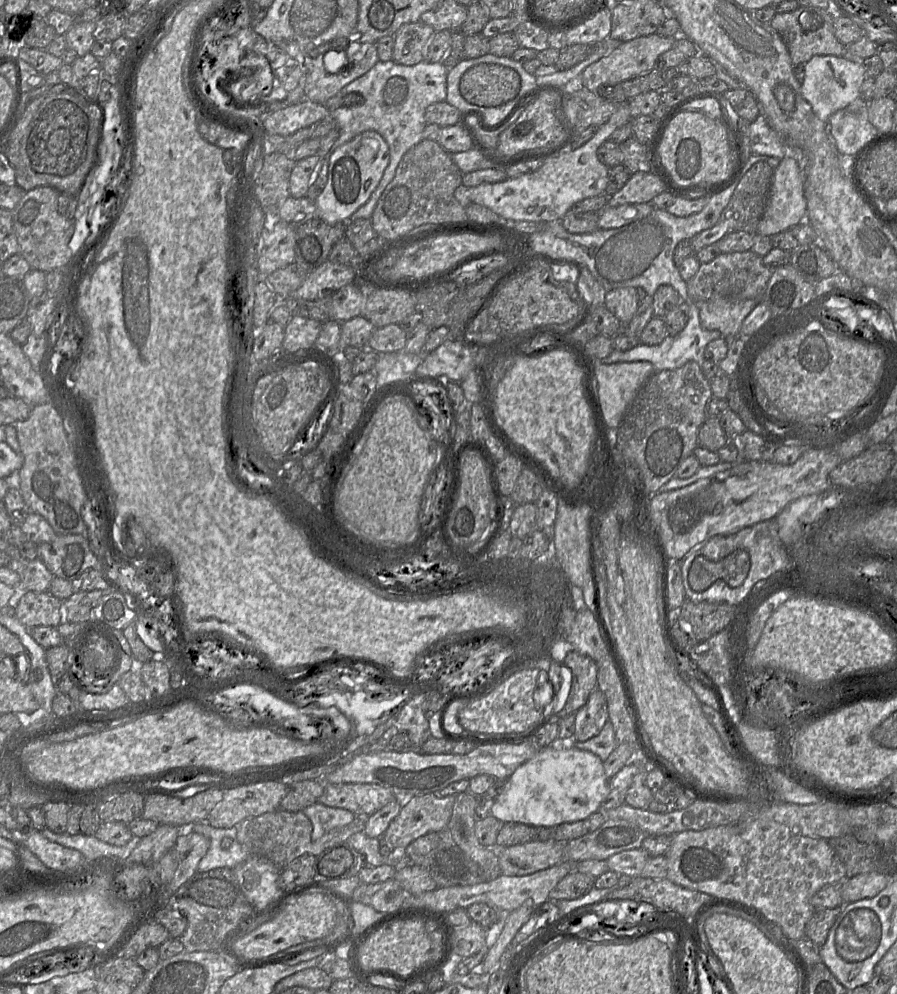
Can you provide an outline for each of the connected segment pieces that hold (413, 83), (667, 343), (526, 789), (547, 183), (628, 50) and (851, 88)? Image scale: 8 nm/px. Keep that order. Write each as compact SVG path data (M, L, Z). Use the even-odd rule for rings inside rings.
M393 60L378 61L366 74L341 89L341 93L359 93L363 96L361 105L340 107L331 111L339 136L335 148L353 139L358 134L372 130L378 132L389 146L390 160L383 177L368 201L360 206L351 219L371 219L376 204L395 176L395 171L404 154L423 139L427 125L425 113L435 103L446 101L447 68L443 62L426 60L413 66L398 64Z
M689 302L689 308L690 308L690 311L689 311L688 322L685 328L677 336L668 335L658 345L645 345L645 344L639 343L636 347L628 351L620 351L620 350L614 349L614 351L608 357L602 360L595 360L595 361L600 361L603 364L612 364L612 363L617 363L617 362L647 361L647 362L650 362L654 366L656 371L673 370L676 368L680 368L689 361L695 361L701 364L705 359L704 351L707 344L711 342L712 340L720 338L722 334L717 330L708 330L702 327L700 323L699 309L695 303Z
M547 746L507 778L503 791L494 799L491 815L500 822L532 826L558 826L582 820L599 810L609 794L609 779L603 761L592 752L575 746Z
M628 103L618 105L615 112L608 121L599 127L598 132L588 142L576 149L567 149L560 154L544 160L543 165L536 171L521 175L519 177L507 178L504 181L480 184L469 187L468 197L471 202L477 203L497 213L502 220L550 222L560 221L561 218L579 201L605 194L608 185L609 167L602 163L598 156L598 148L607 140L611 134L622 125L631 121L631 111Z
M656 33L622 42L610 54L587 67L582 73L582 85L596 92L601 85L617 84L649 72L656 67L659 56L670 50L677 37L663 37Z
M816 55L805 63L801 94L821 121L827 123L832 114L860 97L860 88L866 78L863 61L860 57L848 55Z

